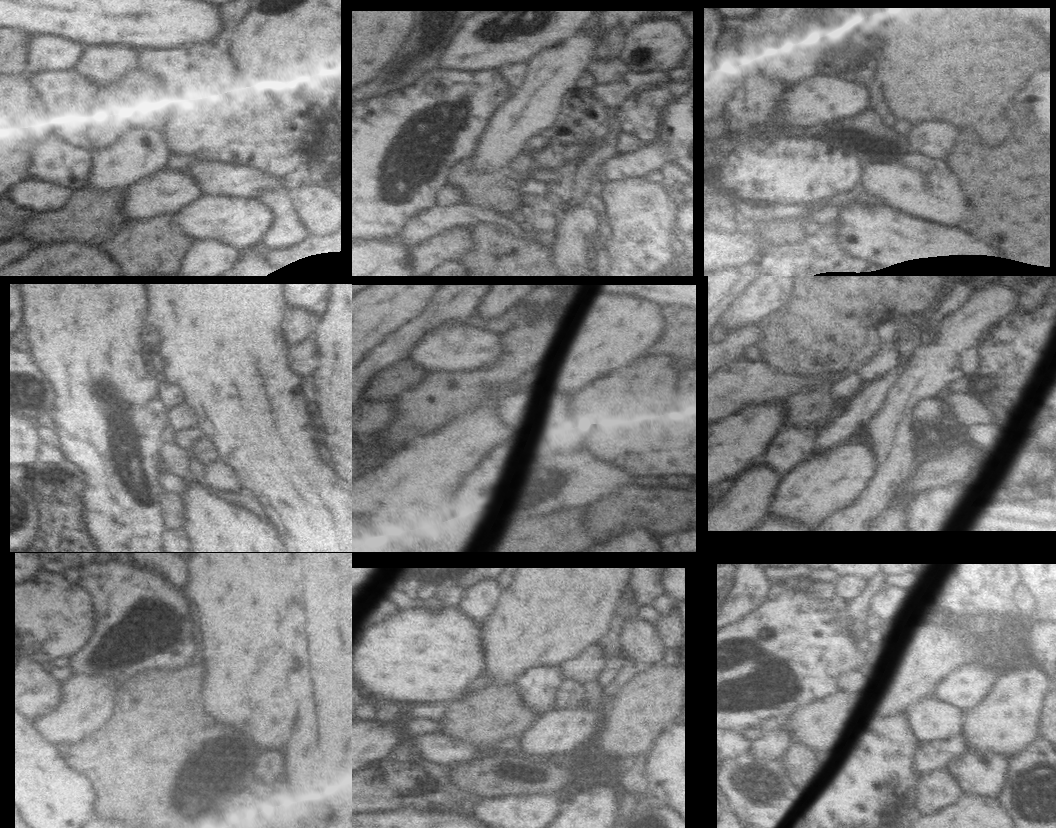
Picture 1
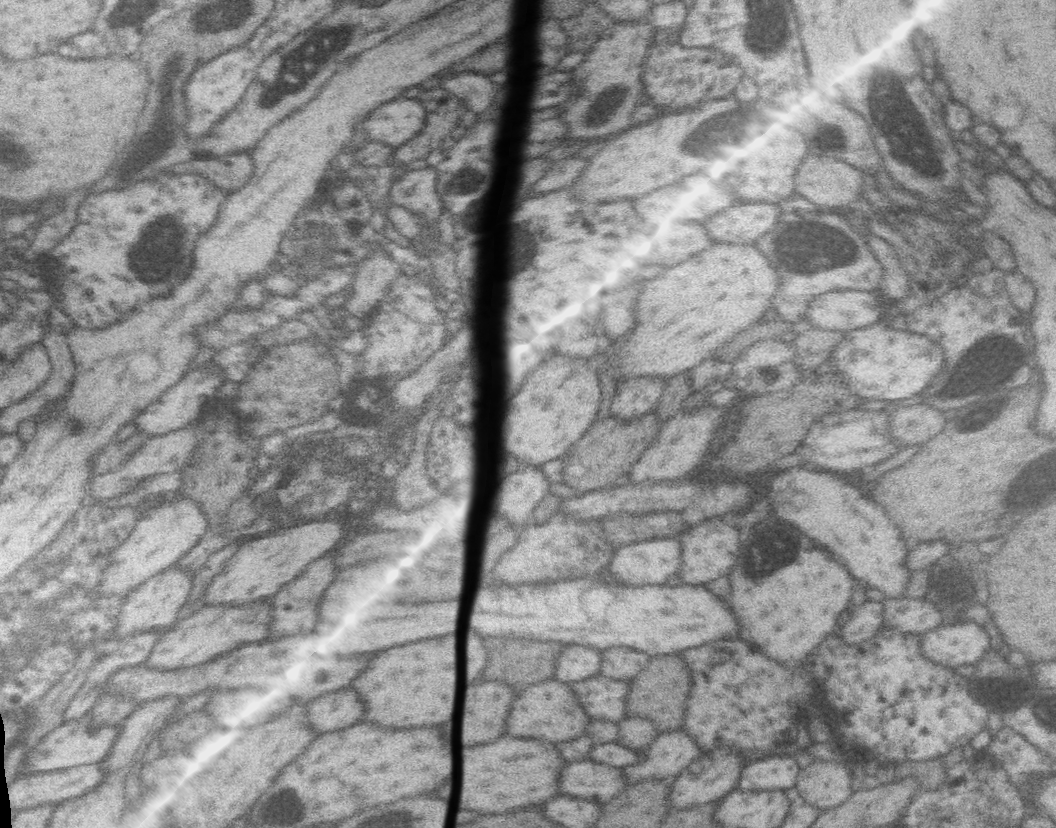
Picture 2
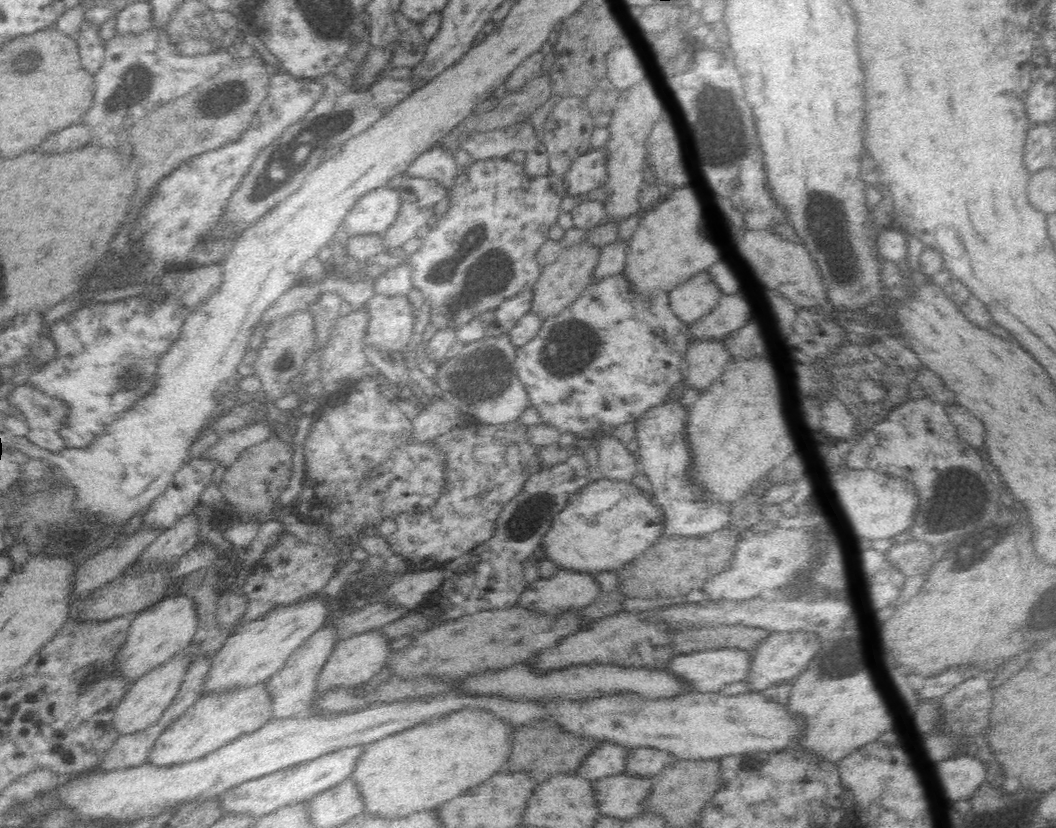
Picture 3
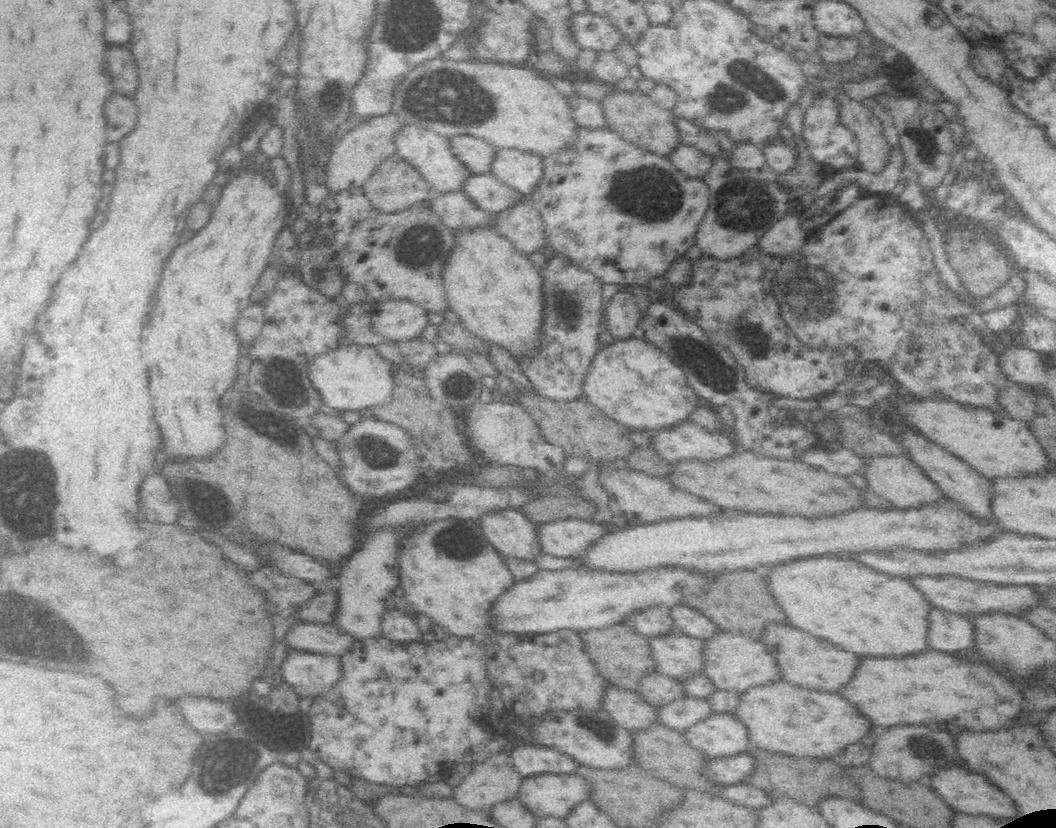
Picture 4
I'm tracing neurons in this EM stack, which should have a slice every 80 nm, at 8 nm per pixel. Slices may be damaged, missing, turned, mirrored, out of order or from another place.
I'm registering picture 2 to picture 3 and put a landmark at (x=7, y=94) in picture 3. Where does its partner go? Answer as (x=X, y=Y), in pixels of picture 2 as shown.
(x=16, y=1)

